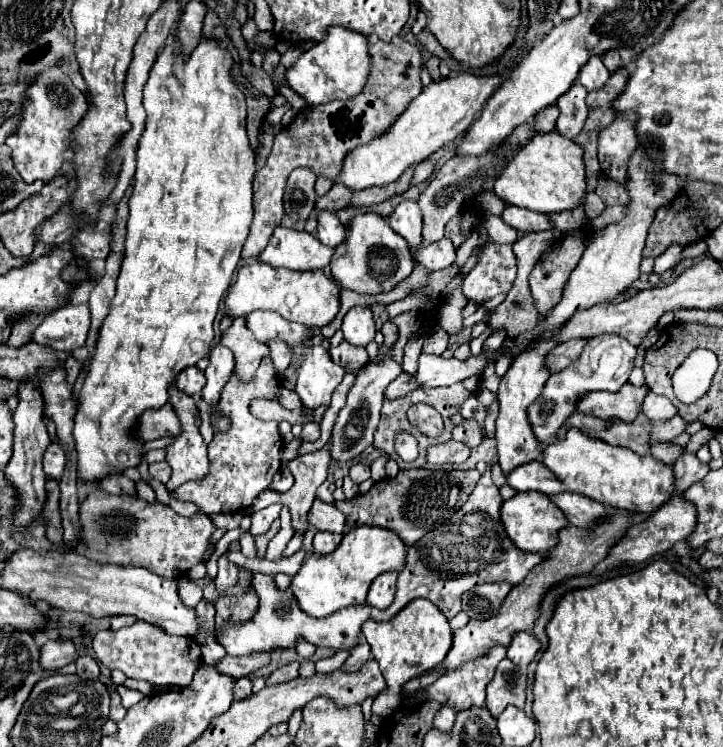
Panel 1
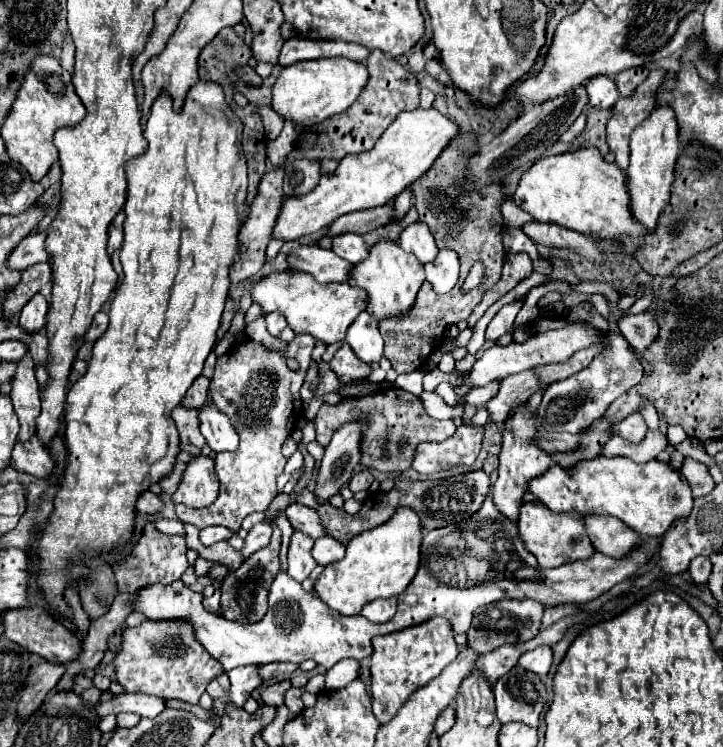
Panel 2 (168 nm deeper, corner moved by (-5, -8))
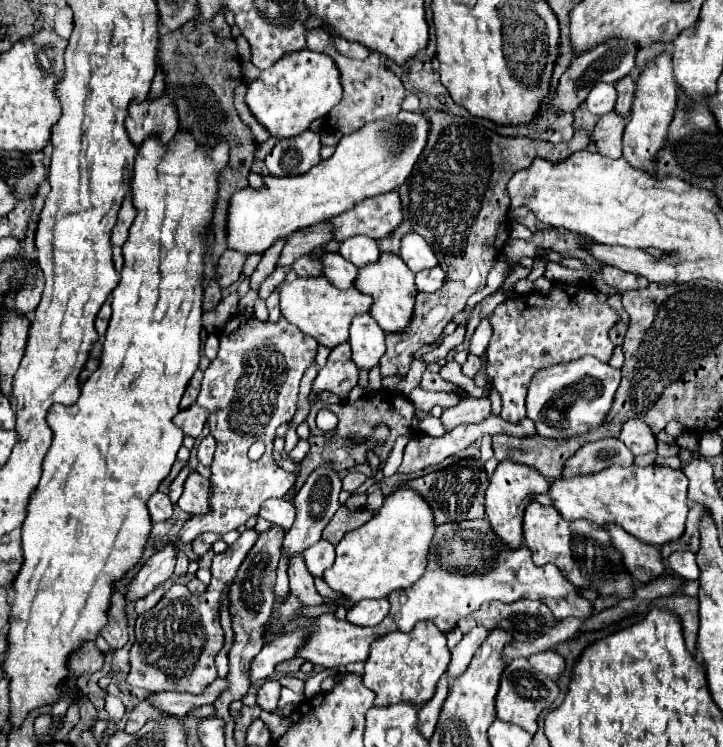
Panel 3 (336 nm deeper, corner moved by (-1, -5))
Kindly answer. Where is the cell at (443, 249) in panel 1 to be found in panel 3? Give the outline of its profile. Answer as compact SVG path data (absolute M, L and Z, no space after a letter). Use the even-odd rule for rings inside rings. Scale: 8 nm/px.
M440 265L416 273L416 287L418 287L418 291L432 293L432 291L438 291L442 285L444 285L444 269Z

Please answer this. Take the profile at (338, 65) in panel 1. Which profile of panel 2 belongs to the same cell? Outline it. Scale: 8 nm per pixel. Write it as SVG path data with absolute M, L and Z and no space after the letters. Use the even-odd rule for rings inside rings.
M316 58L284 66L272 84L272 110L284 120L300 126L314 126L328 116L342 114L358 98L368 80L366 66L348 58Z

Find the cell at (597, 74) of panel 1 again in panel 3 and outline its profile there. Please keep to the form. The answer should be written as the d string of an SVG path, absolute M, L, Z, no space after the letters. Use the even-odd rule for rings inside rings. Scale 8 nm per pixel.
M598 83L590 91L590 95L586 99L588 111L594 113L594 115L598 115L598 117L604 115L604 113L608 113L608 111L612 111L614 103L616 103L616 89L610 83Z

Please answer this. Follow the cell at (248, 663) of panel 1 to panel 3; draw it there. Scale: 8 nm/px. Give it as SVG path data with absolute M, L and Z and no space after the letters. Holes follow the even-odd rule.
M294 657L294 659L290 659L290 661L278 663L278 665L276 665L276 673L296 673L296 671L300 671L302 663L304 663L304 659L300 659L300 657Z

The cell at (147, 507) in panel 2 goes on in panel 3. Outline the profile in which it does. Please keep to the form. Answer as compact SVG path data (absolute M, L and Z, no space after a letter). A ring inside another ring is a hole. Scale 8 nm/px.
M156 491L150 499L148 499L148 513L152 517L152 521L166 521L172 517L172 503L168 499L166 493Z

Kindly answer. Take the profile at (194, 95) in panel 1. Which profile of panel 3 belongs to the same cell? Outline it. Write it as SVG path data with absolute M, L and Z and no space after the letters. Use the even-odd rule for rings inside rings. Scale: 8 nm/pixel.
M178 131L172 137L172 143L160 143L160 139L144 139L144 143L138 147L138 155L132 167L132 183L130 183L130 191L132 191L132 201L134 207L138 211L132 227L130 227L130 235L126 239L126 243L122 245L122 255L124 255L124 269L120 271L120 283L118 287L112 291L112 319L106 331L106 341L104 341L104 349L100 355L100 365L98 369L82 383L80 387L80 399L76 401L76 405L64 407L64 405L52 405L48 411L48 425L54 433L52 439L52 447L48 449L46 457L44 457L44 465L42 465L42 479L36 487L36 491L32 493L32 499L28 503L26 509L26 519L22 523L22 549L24 549L24 563L22 569L14 581L14 601L10 603L10 633L8 633L8 653L4 657L4 671L6 677L10 679L10 723L14 727L18 727L22 723L22 719L28 715L28 711L32 711L34 707L40 707L44 703L54 703L60 693L58 693L58 685L64 683L64 679L68 677L66 671L66 661L68 655L82 643L82 641L94 641L96 635L100 633L100 629L106 625L106 611L110 607L110 585L120 579L128 569L132 569L140 555L142 549L146 545L148 533L152 529L150 523L150 515L146 509L146 501L148 497L158 489L158 485L166 479L166 475L172 469L172 463L176 459L176 453L182 445L182 437L184 433L180 431L180 427L176 427L172 423L172 417L180 411L180 399L186 391L186 385L190 381L190 377L196 373L198 365L200 365L200 345L202 345L202 303L204 303L204 255L208 249L208 227L212 225L212 215L216 209L216 195L218 195L218 179L222 175L222 171L228 167L230 163L230 151L228 151L228 143L218 143L216 147L204 147L202 143L196 143L196 139L192 139L192 131Z

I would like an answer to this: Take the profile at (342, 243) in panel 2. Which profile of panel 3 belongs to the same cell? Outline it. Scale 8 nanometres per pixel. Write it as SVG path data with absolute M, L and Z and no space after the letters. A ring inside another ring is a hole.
M370 237L344 239L340 243L338 253L346 261L352 261L356 267L364 267L364 265L368 265L368 263L372 263L372 261L376 261L380 257L380 249L378 249L376 241L370 239Z

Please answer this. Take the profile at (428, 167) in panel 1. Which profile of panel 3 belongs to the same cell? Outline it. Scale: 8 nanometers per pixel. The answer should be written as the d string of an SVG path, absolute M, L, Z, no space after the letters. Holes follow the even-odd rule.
M390 191L388 195L366 199L364 203L358 203L352 211L346 211L344 215L332 219L334 239L344 241L354 235L378 239L392 233L402 223L402 219L404 215L398 191Z

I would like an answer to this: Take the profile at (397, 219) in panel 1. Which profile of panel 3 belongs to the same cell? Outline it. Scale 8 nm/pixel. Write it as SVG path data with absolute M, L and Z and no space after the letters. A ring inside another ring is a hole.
M414 231L402 237L400 257L414 273L438 265L438 259L436 259L436 253L432 251L432 247L428 247L426 239L416 235Z

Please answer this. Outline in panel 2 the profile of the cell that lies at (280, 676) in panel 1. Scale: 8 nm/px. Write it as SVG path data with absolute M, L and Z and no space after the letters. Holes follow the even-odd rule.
M280 680L280 682L276 682L276 684L270 684L270 686L266 686L264 690L262 690L262 702L266 704L266 706L282 706L284 704L284 694L286 694L286 690L290 688L290 680Z

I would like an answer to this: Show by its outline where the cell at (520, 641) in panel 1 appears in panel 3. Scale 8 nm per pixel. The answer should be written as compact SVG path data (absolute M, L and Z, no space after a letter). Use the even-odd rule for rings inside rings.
M554 651L534 653L534 655L528 657L528 663L536 671L540 671L540 673L544 673L548 677L558 677L564 671L564 659L558 653L554 653Z

